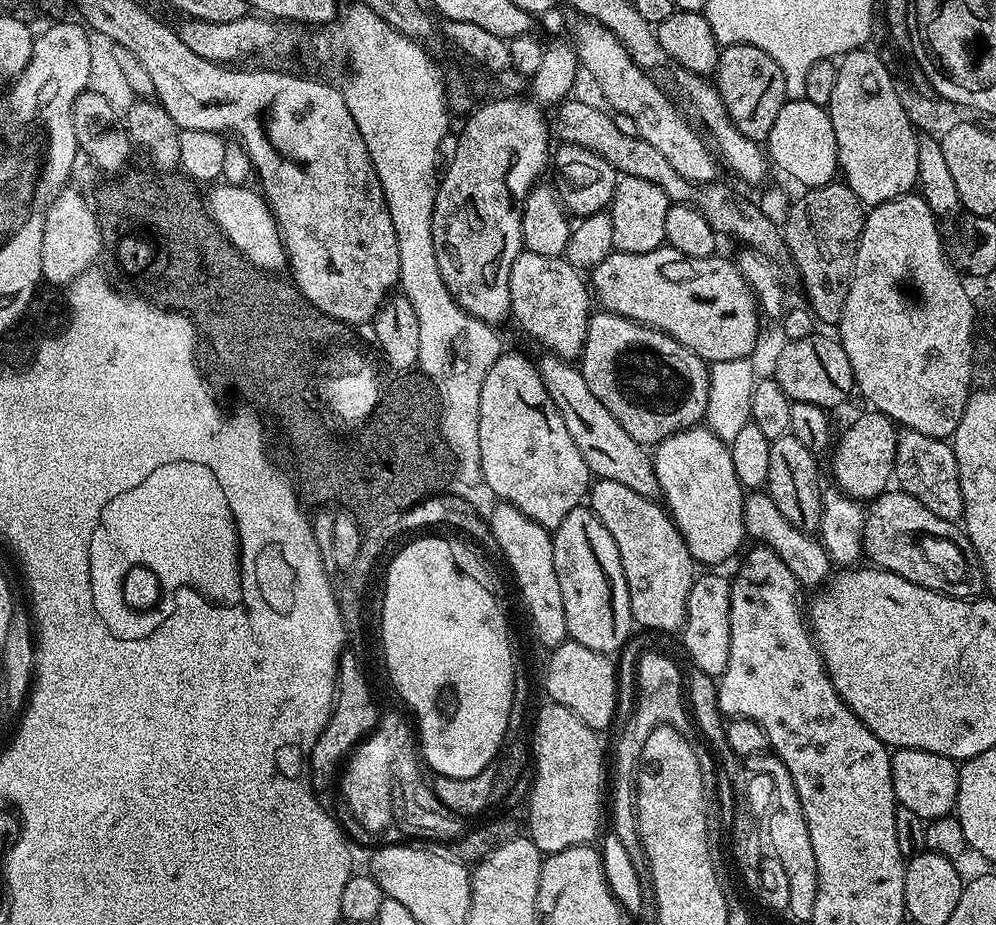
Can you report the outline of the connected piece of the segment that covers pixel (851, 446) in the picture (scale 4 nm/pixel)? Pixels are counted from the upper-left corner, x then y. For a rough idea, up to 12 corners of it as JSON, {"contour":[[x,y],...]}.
{"contour":[[875,410],[841,436],[835,485],[869,501],[887,491],[897,425]]}

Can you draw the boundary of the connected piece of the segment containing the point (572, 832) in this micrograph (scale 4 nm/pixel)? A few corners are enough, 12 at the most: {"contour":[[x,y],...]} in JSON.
{"contour":[[544,702],[526,835],[542,854],[600,832],[601,737]]}

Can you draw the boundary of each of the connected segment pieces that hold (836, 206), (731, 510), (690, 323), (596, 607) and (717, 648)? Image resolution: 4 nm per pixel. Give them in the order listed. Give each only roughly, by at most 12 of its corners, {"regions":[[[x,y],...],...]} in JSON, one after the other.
{"regions":[[[843,182],[801,191],[784,245],[813,317],[839,325],[865,205]],[[709,427],[652,457],[693,561],[720,566],[745,540],[732,452]],[[613,250],[590,269],[603,311],[709,365],[761,332],[731,259]],[[591,507],[552,532],[568,635],[616,654],[634,629],[622,558]],[[697,575],[686,598],[684,648],[719,678],[730,662],[729,577]]]}

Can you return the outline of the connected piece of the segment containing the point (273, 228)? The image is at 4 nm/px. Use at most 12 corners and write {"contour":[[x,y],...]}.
{"contour":[[217,183],[206,207],[227,243],[265,274],[288,255],[255,187]]}

